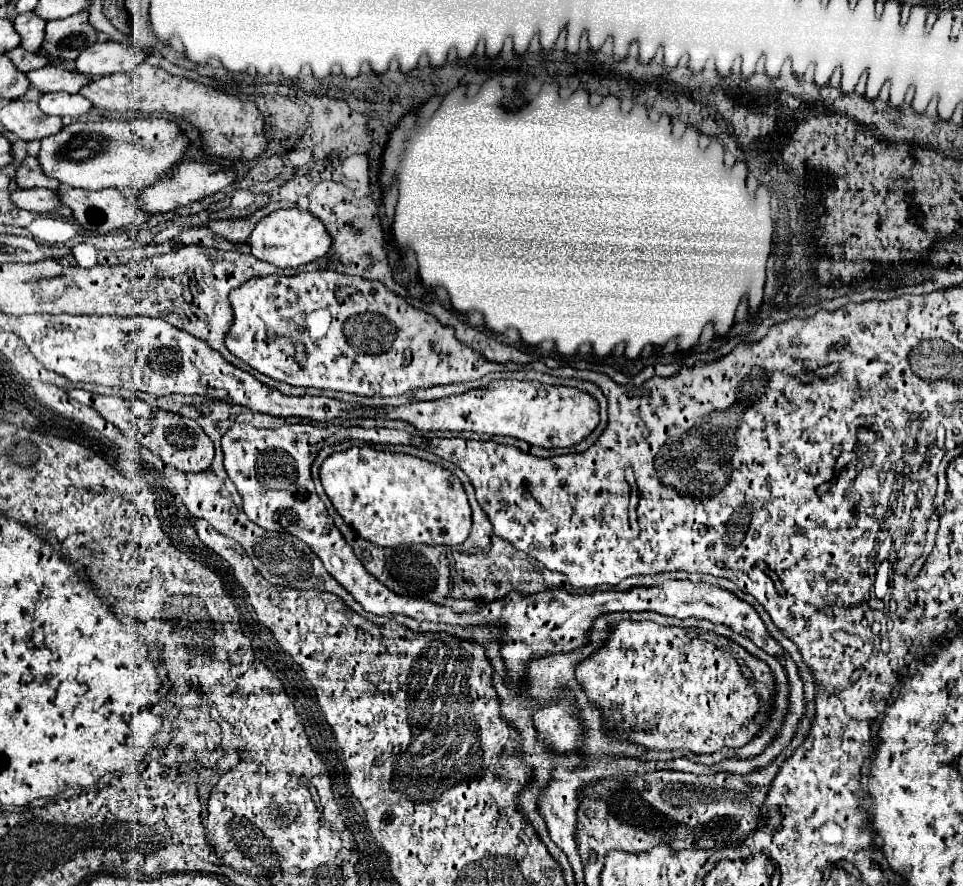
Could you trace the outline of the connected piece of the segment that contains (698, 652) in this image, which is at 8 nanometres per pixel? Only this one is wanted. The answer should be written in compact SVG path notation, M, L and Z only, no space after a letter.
M621 621L615 625L615 631L611 631L609 641L593 657L585 659L577 667L575 673L577 673L577 679L581 681L585 693L589 695L589 699L601 707L603 715L609 715L609 723L613 725L615 731L621 731L621 737L627 737L633 743L641 743L649 749L689 749L695 753L713 753L721 747L743 747L745 743L749 743L753 739L753 717L759 711L761 697L751 683L757 683L757 681L759 683L773 683L773 675L763 661L755 659L755 671L749 673L745 669L745 665L741 663L741 657L753 657L753 655L749 655L743 647L729 641L727 637L721 637L715 633L703 633L697 629L683 629L683 627L663 627L663 625L657 625L653 621L639 621L639 623Z

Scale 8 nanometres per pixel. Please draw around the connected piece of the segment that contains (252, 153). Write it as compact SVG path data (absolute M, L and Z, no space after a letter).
M149 63L139 65L131 73L115 73L115 75L97 77L89 85L85 85L79 93L87 97L99 109L141 111L141 113L169 111L175 117L185 117L191 125L201 129L203 141L205 141L205 153L217 155L229 161L235 161L235 159L251 161L259 157L267 147L265 119L253 101L243 101L219 89L205 87L197 81L171 75L165 69L153 67Z

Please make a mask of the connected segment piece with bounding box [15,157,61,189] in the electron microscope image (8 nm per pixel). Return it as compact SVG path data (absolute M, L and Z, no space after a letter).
M27 157L23 165L17 171L17 185L21 189L33 189L33 187L47 187L47 189L59 189L59 181L47 177L39 165L37 157Z

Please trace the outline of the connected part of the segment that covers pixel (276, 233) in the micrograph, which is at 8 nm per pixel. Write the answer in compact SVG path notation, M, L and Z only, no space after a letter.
M279 209L269 213L257 223L247 243L251 245L251 253L257 259L267 261L279 269L285 269L285 267L301 267L321 259L323 253L331 249L333 241L323 223L313 213L299 209Z

